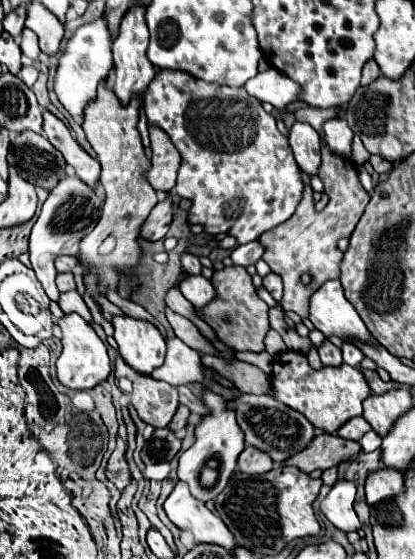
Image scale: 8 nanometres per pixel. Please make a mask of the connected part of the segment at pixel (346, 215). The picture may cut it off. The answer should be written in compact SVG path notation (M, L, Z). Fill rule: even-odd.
M322 145L322 163L320 163L320 169L318 169L318 177L324 183L324 193L330 197L328 205L322 211L316 211L314 205L306 205L306 201L300 201L298 209L294 211L294 215L288 221L284 221L282 225L278 225L276 229L266 231L260 237L260 243L264 245L264 257L262 259L270 265L270 269L274 273L282 275L282 279L284 279L284 297L282 297L284 311L293 311L302 318L306 318L306 313L309 311L309 300L312 291L316 291L316 287L320 287L324 281L340 277L342 251L338 249L338 241L342 237L350 237L352 235L358 219L362 217L362 213L364 213L364 209L366 209L368 201L370 201L370 195L364 191L364 187L358 181L356 165L352 161L346 161L346 159L330 153L330 149L326 149L326 145ZM302 275L308 275L310 281L306 283L302 279Z

